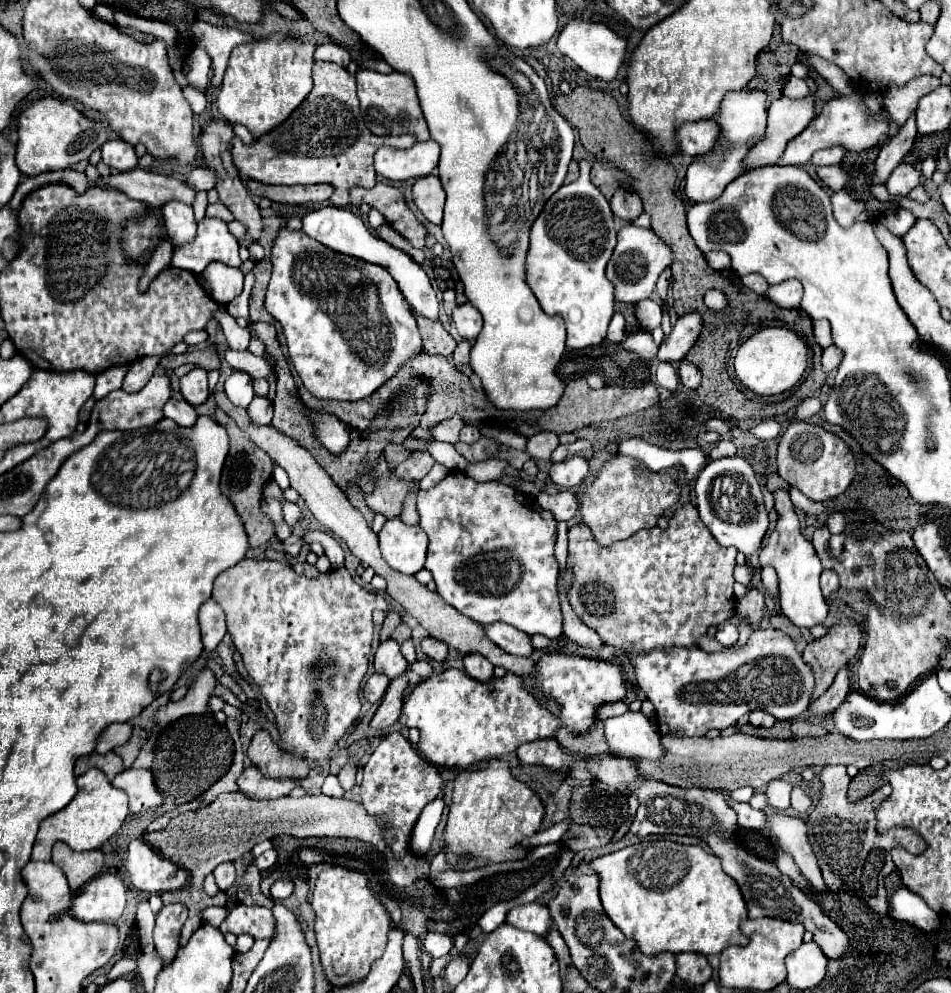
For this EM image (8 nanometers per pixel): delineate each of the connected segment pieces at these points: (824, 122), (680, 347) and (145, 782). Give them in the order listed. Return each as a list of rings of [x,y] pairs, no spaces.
[[[856,93],[852,97],[836,97],[822,107],[822,113],[816,115],[812,119],[812,123],[800,135],[796,135],[794,139],[788,141],[788,145],[782,153],[782,157],[776,161],[776,165],[802,167],[812,159],[812,155],[816,151],[832,147],[832,145],[844,145],[852,153],[862,153],[864,149],[882,145],[886,139],[888,139],[888,121],[882,115],[868,119],[860,93]]]
[[[688,311],[686,315],[678,317],[672,327],[668,339],[662,341],[658,359],[662,361],[680,361],[686,357],[690,347],[696,343],[702,329],[702,315],[698,311]]]
[[[126,769],[126,771],[122,771],[122,775],[114,777],[112,785],[126,791],[126,795],[130,799],[130,813],[134,813],[134,815],[156,809],[163,802],[150,769],[134,769],[134,771]]]

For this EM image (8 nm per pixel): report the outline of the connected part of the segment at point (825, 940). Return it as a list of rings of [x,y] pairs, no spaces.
[[[610,753],[596,755],[594,759],[586,759],[586,769],[602,783],[614,785],[614,789],[620,789],[626,797],[638,799],[638,813],[628,833],[634,835],[652,835],[652,833],[676,833],[676,835],[694,835],[704,839],[712,853],[722,859],[724,871],[738,883],[746,903],[748,903],[748,917],[776,917],[784,921],[800,921],[806,931],[814,935],[814,941],[820,945],[824,955],[828,959],[838,959],[848,951],[848,937],[836,923],[832,923],[830,917],[822,913],[822,909],[806,895],[802,893],[790,877],[778,871],[776,865],[770,865],[768,861],[762,861],[754,857],[752,853],[744,851],[744,847],[736,841],[736,813],[726,805],[726,801],[712,791],[702,789],[682,789],[672,787],[662,781],[650,779],[638,771],[636,763],[630,763],[630,759],[620,759]]]

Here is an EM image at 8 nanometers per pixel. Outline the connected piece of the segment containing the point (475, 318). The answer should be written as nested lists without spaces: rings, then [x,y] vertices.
[[[464,303],[464,305],[458,305],[452,313],[452,321],[458,329],[458,333],[468,339],[468,341],[474,341],[482,329],[482,315],[478,313],[476,307],[472,307],[470,303]]]

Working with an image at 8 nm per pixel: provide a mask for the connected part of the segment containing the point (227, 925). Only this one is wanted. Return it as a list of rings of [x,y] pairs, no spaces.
[[[236,905],[230,915],[220,925],[222,933],[242,935],[248,933],[254,939],[264,939],[276,935],[276,921],[270,909],[264,907],[244,907]]]

